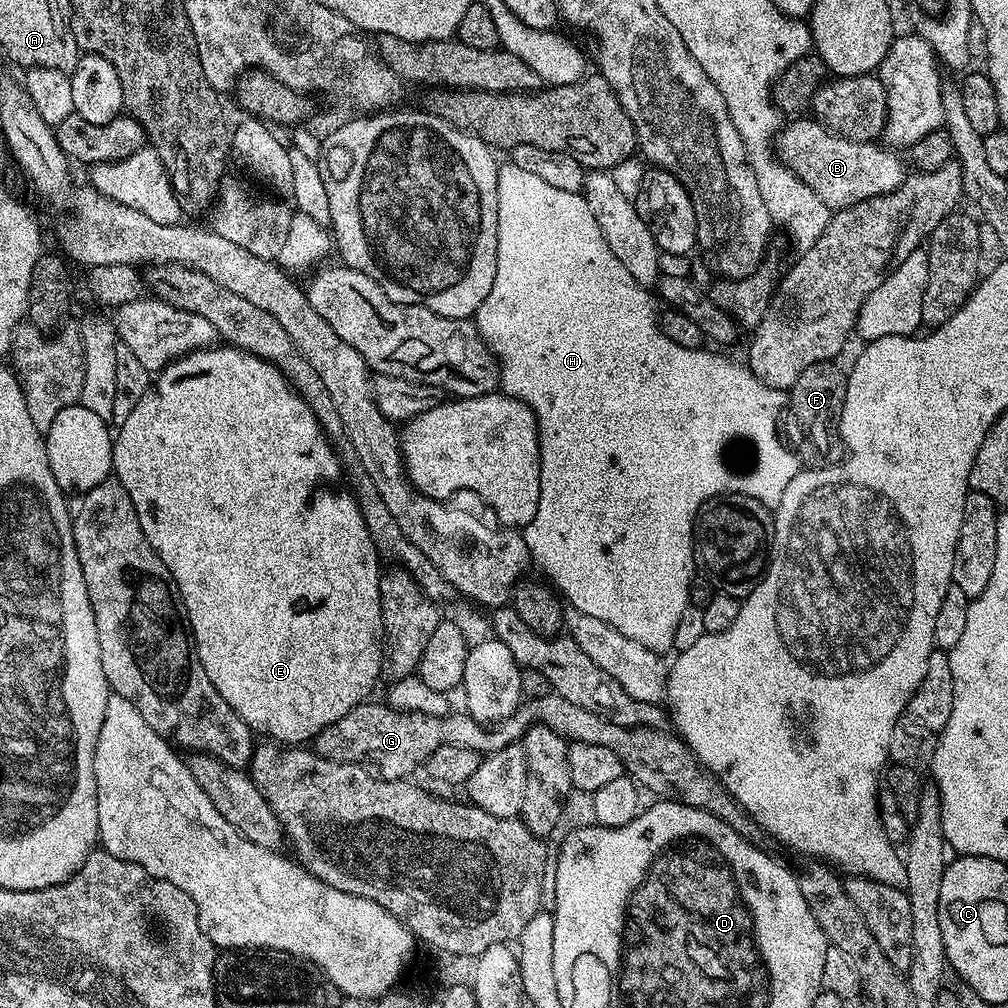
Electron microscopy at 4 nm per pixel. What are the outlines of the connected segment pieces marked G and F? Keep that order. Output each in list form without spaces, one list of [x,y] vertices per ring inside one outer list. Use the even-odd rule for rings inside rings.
[[[555,694],[521,703],[513,716],[507,716],[505,720],[487,726],[467,714],[427,716],[417,712],[396,712],[384,702],[372,703],[365,702],[354,706],[350,714],[342,714],[338,722],[326,726],[326,730],[316,735],[315,752],[327,760],[338,760],[341,764],[376,764],[375,771],[381,780],[398,781],[411,777],[416,764],[423,765],[427,762],[430,754],[434,754],[438,746],[457,744],[460,748],[469,748],[481,754],[497,752],[517,743],[532,725],[541,723],[550,726],[569,742],[581,740],[591,742],[593,746],[607,746],[609,750],[614,750],[614,754],[618,754],[618,758],[624,763],[625,773],[631,776],[641,789],[649,788],[656,795],[653,797],[675,800],[678,804],[706,810],[714,814],[714,818],[722,818],[722,822],[726,822],[730,830],[746,838],[746,842],[750,842],[755,848],[767,853],[773,851],[772,837],[736,803],[730,790],[726,790],[724,783],[697,760],[679,735],[671,731],[618,726],[606,717],[594,714],[590,710],[582,710],[582,706],[574,706],[574,702],[566,702],[566,698]]]
[[[823,360],[806,366],[786,396],[786,436],[799,456],[801,465],[809,468],[828,468],[840,463],[846,455],[840,419],[848,377],[845,369],[840,369],[838,365],[831,360]]]

